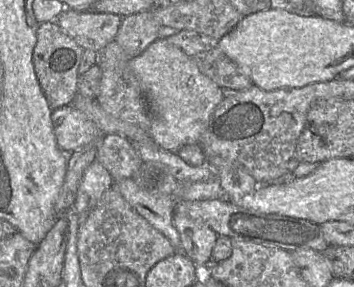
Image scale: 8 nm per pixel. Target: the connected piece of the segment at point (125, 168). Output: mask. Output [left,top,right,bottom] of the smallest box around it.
[97,135,143,181]

